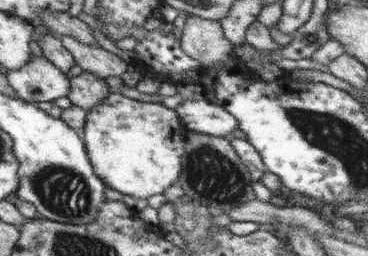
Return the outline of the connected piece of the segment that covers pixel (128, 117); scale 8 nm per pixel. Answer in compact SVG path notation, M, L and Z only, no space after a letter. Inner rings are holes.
M112 92L100 105L86 113L86 123L82 129L82 138L96 175L116 191L136 199L148 199L152 195L162 195L164 191L177 183L182 175L182 157L185 151L185 139L188 129L180 124L176 110L162 103L142 102Z

